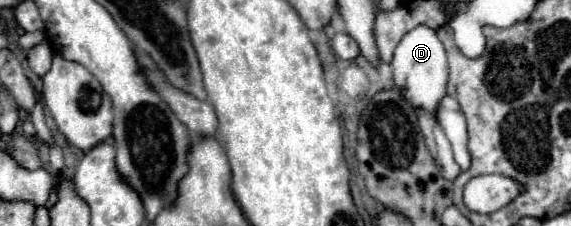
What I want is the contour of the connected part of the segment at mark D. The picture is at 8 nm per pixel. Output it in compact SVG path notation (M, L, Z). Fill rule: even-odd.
M421 25L419 31L409 31L397 45L391 61L393 69L393 83L401 89L403 99L411 107L423 107L431 113L435 113L437 103L445 95L445 85L449 77L447 69L447 55L443 49L443 43L437 37L437 31L431 27Z

